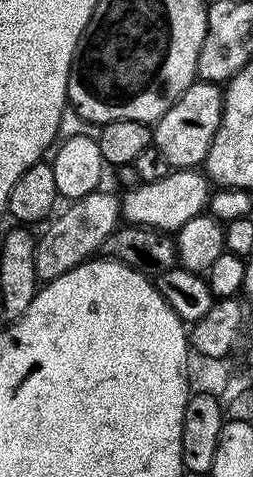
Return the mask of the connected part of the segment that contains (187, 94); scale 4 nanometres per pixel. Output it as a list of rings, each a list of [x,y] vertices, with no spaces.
[[[196,80],[186,91],[160,116],[158,121],[153,123],[152,145],[160,148],[164,160],[176,170],[193,170],[201,167],[206,161],[208,152],[212,148],[212,140],[218,137],[218,130],[222,127],[222,103],[224,101],[224,90],[217,82],[204,82]]]

